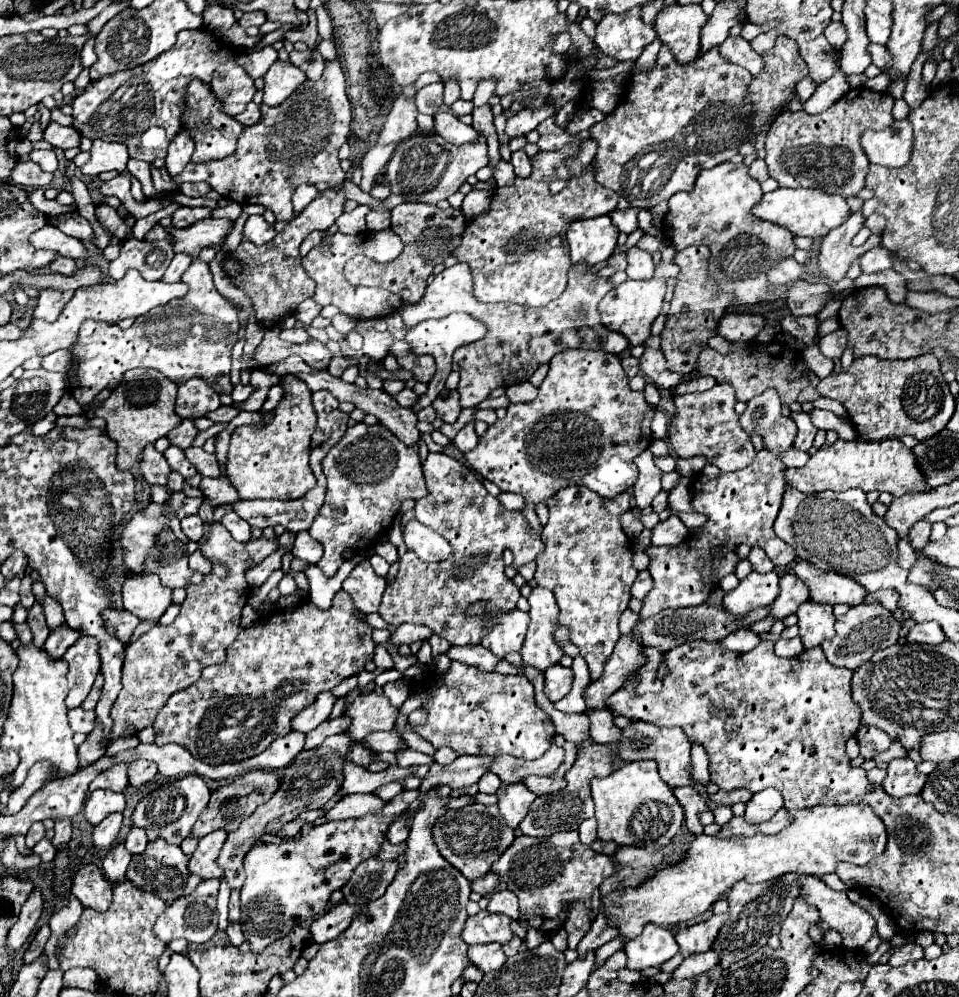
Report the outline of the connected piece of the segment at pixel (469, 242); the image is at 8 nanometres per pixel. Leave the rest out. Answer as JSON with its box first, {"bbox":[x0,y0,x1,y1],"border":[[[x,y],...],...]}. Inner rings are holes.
{"bbox":[453,150,619,306],"border":[[[571,150],[535,154],[529,178],[515,178],[513,186],[495,188],[491,210],[467,224],[463,242],[453,252],[459,262],[467,262],[473,276],[473,294],[481,302],[515,302],[523,306],[545,306],[559,298],[567,286],[571,260],[567,254],[565,232],[571,222],[609,214],[617,208],[619,194],[599,186],[591,168],[579,178],[569,178],[567,186],[551,194],[547,182],[563,154]]]}

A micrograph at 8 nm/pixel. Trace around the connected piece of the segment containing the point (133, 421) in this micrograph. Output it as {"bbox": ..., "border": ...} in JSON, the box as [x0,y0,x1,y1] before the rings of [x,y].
{"bbox":[91,368,181,472],"border":[[[135,368],[125,374],[121,386],[113,390],[101,408],[91,410],[91,416],[99,416],[107,422],[107,436],[117,442],[117,468],[121,472],[139,466],[145,446],[167,436],[181,424],[181,418],[175,414],[175,394],[177,384],[157,370]]]}

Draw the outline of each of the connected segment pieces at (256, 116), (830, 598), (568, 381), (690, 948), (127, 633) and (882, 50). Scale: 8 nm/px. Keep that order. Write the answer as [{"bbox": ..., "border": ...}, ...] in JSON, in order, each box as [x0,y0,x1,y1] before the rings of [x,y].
[{"bbox":[235,102,261,126],"border":[[[249,102],[247,104],[247,110],[241,112],[239,116],[235,116],[235,118],[243,120],[245,126],[253,126],[253,124],[257,124],[261,120],[261,110],[259,110],[259,106],[255,102]]]},{"bbox":[793,560,865,606],"border":[[[799,560],[793,568],[795,576],[803,580],[809,588],[809,598],[819,604],[847,604],[857,606],[865,600],[865,588],[857,584],[853,578],[835,574],[835,572],[821,572],[811,562]]]},{"bbox":[465,350,657,534],"border":[[[563,350],[549,362],[549,372],[539,386],[539,396],[533,402],[509,404],[505,418],[489,426],[487,434],[479,438],[477,448],[465,454],[465,460],[475,472],[497,484],[503,492],[521,494],[525,498],[523,516],[529,526],[541,534],[543,526],[535,506],[551,500],[561,488],[587,486],[603,498],[613,498],[631,490],[637,478],[633,458],[651,444],[651,422],[655,412],[657,406],[649,404],[643,392],[629,388],[629,376],[623,372],[615,354],[599,350]]]},{"bbox":[661,914,727,972],"border":[[[711,914],[707,920],[699,922],[699,924],[693,924],[693,926],[687,926],[683,930],[677,932],[677,944],[679,944],[679,952],[667,960],[661,970],[663,972],[673,972],[689,954],[697,954],[697,952],[707,952],[721,926],[727,922],[727,914]]]},{"bbox":[103,610,141,644],"border":[[[105,610],[103,618],[107,618],[107,624],[117,632],[117,638],[127,644],[133,636],[133,630],[137,628],[137,624],[141,622],[135,614],[127,612],[127,610]]]},{"bbox":[869,44,893,70],"border":[[[871,44],[871,46],[869,46],[869,50],[871,50],[871,58],[873,58],[873,64],[875,64],[877,68],[881,68],[881,70],[887,70],[889,62],[893,60],[891,52],[889,52],[885,46],[875,46],[875,44]]]}]

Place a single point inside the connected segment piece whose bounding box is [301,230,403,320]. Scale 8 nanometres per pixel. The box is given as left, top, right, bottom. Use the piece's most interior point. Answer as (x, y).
(325, 264)

